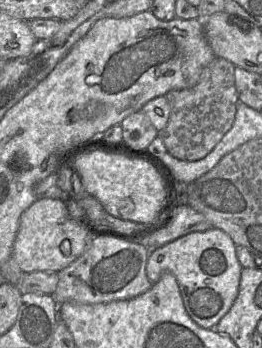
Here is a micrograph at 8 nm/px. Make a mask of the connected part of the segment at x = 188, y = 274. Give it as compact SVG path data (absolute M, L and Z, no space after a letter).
M212 227L203 232L191 232L150 251L146 274L153 285L164 272L172 273L191 319L204 329L215 330L238 295L243 267L238 261L235 248L236 244L231 237L220 229Z

